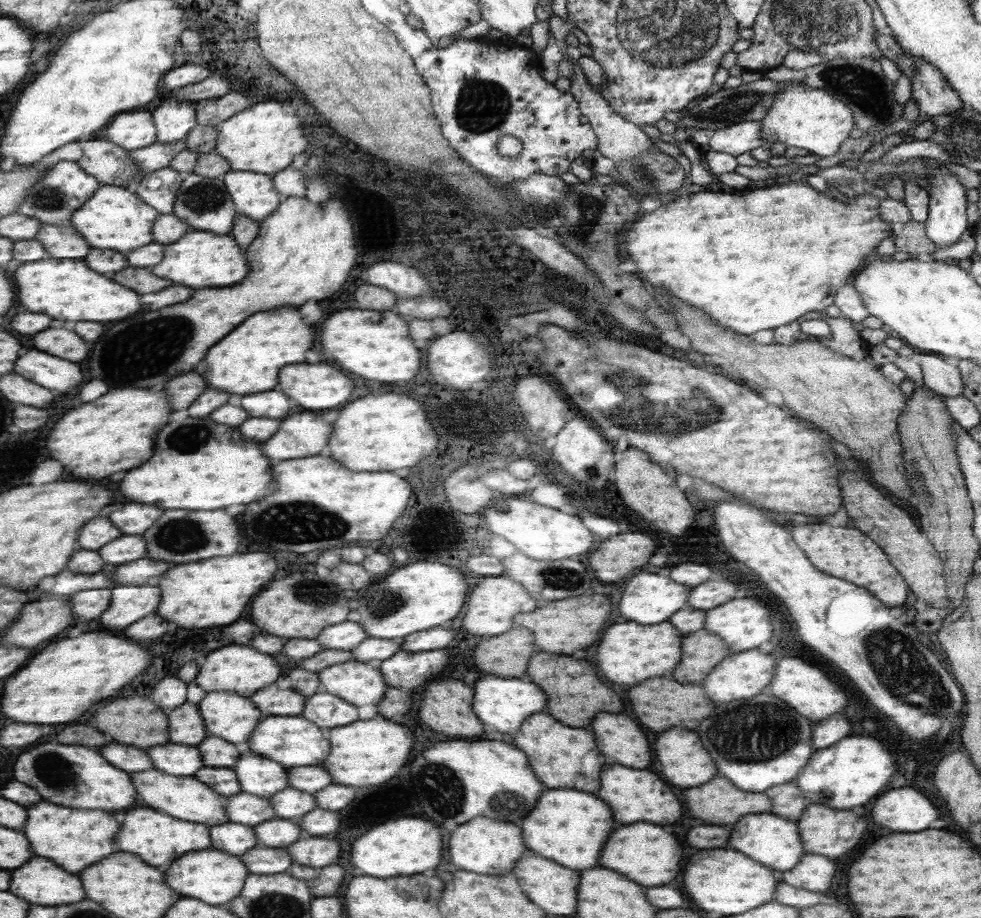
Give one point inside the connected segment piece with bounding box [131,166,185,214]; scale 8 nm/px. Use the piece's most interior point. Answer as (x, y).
(160, 188)

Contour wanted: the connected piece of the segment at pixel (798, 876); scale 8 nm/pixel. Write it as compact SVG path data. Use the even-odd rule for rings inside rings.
M807 853L803 860L791 870L779 875L784 883L812 890L812 892L826 892L832 884L832 878L836 874L836 862L822 855Z

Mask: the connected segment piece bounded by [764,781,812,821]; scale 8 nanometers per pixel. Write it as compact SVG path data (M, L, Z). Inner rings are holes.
M794 781L778 784L764 792L773 802L770 812L795 821L804 814L805 808L812 802L802 794L796 785Z

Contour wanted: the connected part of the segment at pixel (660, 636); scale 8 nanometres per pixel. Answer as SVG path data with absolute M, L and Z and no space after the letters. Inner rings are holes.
M634 621L614 624L612 628L608 628L608 632L604 632L604 638L598 646L596 660L602 666L600 672L604 672L608 680L628 686L636 686L644 680L656 677L670 677L684 655L683 636L670 621L651 625Z

